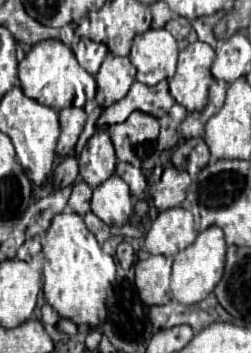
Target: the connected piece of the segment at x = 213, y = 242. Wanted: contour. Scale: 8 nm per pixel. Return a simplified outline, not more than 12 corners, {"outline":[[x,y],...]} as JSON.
{"outline":[[209,226],[173,256],[171,294],[201,302],[223,276],[223,230]]}

